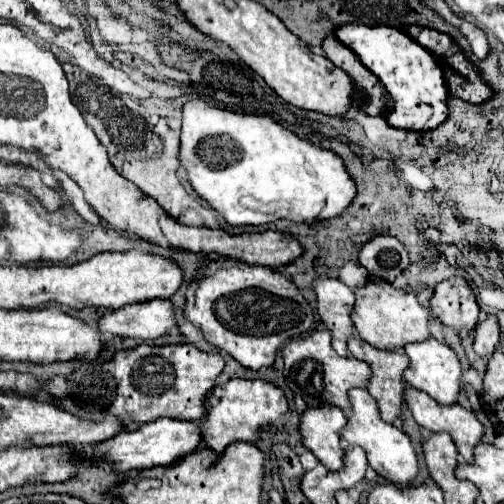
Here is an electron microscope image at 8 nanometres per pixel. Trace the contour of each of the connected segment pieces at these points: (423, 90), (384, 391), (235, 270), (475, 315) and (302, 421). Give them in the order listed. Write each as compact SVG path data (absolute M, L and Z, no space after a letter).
M349 24L335 30L337 38L349 46L361 62L383 82L385 90L393 100L393 108L387 112L387 122L393 128L403 130L433 130L445 122L447 110L447 84L437 58L403 34L389 26L359 26Z
M351 338L347 346L357 360L369 364L371 378L367 392L375 398L381 418L385 422L393 422L405 404L403 372L409 366L409 358L403 352L387 352L373 348L361 338Z
M219 258L199 268L197 276L195 298L185 302L185 318L203 332L211 346L225 350L249 370L271 366L279 346L313 326L313 312L307 300L285 276L271 268Z
M453 276L435 288L429 308L449 328L475 330L479 322L479 306L465 278Z
M321 404L317 408L307 408L299 418L299 434L305 448L309 448L315 458L329 470L341 470L343 448L339 430L345 426L347 416L343 410L331 404Z

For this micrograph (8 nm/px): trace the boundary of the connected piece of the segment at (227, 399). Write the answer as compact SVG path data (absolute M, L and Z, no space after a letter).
M229 380L221 386L215 386L213 392L205 398L207 416L199 422L201 440L207 448L221 454L233 442L253 442L257 440L257 432L261 426L277 420L287 412L287 398L285 394L271 382L265 380Z

